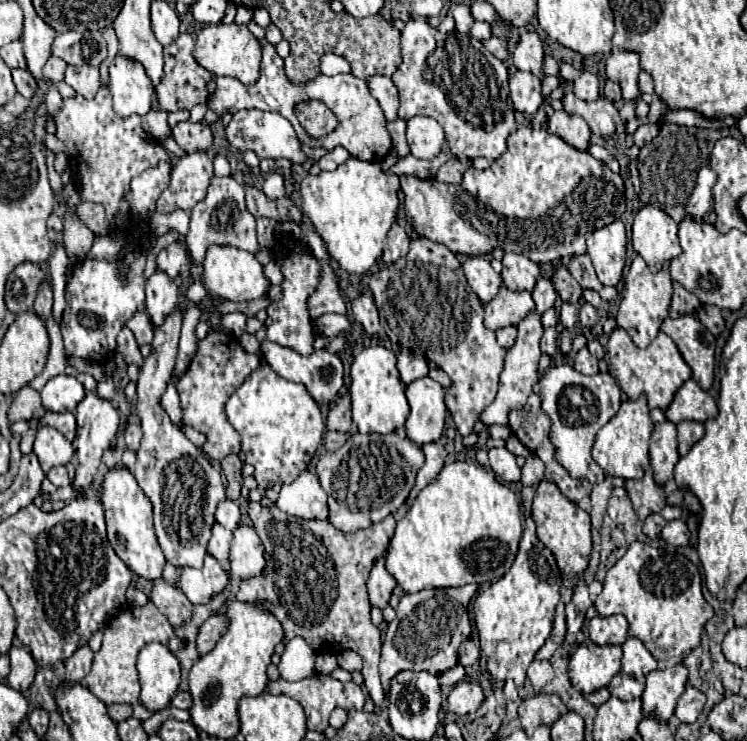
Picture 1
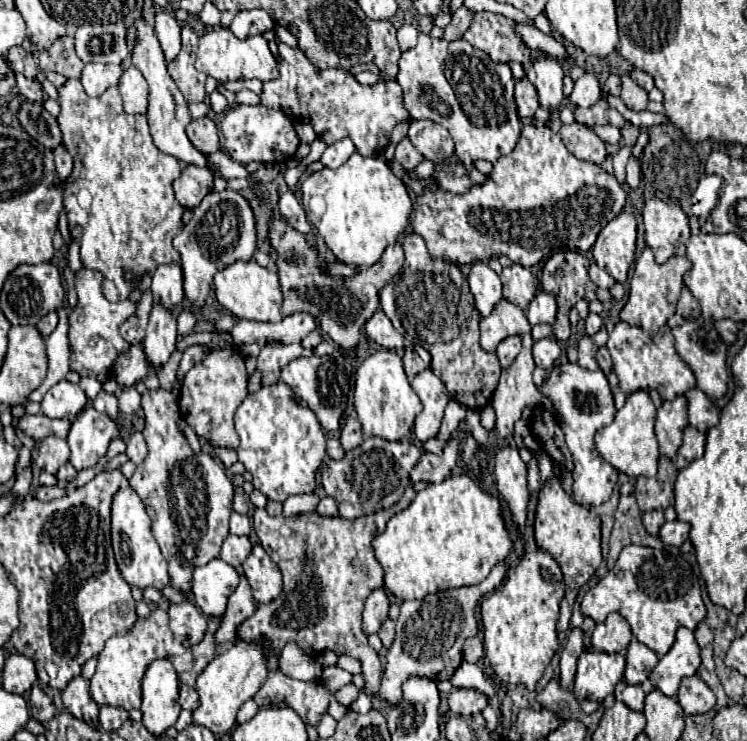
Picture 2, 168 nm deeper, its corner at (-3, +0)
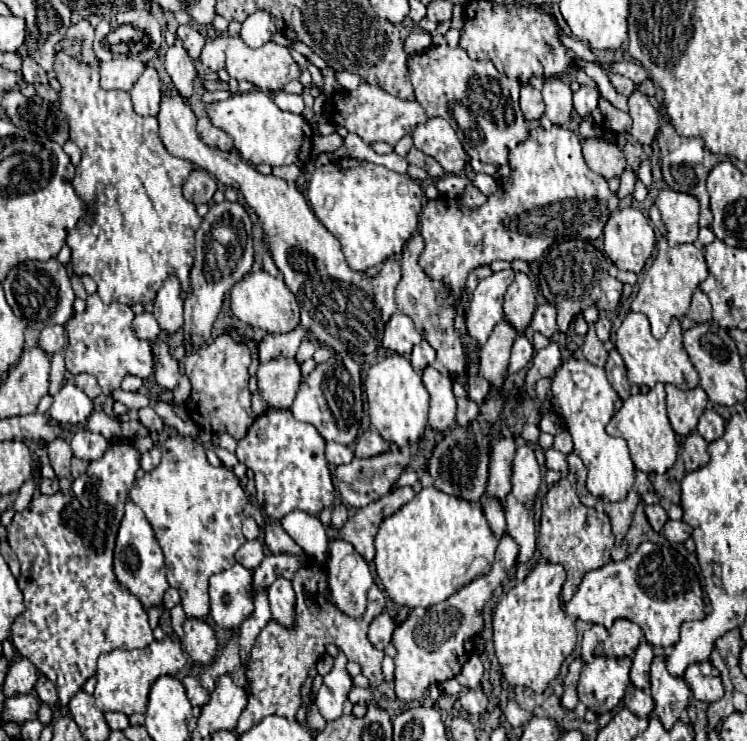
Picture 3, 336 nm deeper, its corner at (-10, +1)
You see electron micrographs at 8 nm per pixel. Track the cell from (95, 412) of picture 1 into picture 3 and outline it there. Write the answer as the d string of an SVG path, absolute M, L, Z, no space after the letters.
M80 430L70 440L70 446L72 446L72 454L76 458L92 462L92 460L98 460L106 452L108 440L102 434L92 434L88 430Z

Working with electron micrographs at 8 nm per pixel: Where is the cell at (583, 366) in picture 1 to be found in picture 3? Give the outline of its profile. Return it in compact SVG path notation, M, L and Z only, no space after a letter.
M590 323L588 327L588 334L586 334L584 346L582 346L584 356L586 356L588 362L592 362L596 366L604 366L606 364L606 358L608 358L608 352L606 352L604 344L596 336L595 324Z

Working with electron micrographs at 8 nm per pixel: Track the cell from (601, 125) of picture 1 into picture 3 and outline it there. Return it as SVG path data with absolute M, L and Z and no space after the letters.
M600 98L596 112L592 112L592 118L598 126L612 130L614 134L628 134L630 126L632 126L632 118L628 112L622 112L618 108L614 108L608 100Z

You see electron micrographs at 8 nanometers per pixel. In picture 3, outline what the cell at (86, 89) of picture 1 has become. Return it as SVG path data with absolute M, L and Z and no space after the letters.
M124 58L124 60L110 60L110 62L102 62L100 64L100 86L104 90L130 90L134 86L134 82L140 78L140 74L144 72L144 64L132 58Z

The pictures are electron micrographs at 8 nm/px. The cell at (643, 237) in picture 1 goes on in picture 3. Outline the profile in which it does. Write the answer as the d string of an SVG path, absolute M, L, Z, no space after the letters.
M666 188L658 194L656 204L668 230L668 244L676 246L696 240L700 214L700 202L696 196Z

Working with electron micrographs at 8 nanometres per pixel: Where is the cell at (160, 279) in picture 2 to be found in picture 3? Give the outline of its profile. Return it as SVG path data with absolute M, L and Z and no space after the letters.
M170 276L164 286L160 288L156 300L154 300L154 316L160 324L160 328L166 334L174 334L182 326L182 310L184 300L180 298L180 284L174 276Z

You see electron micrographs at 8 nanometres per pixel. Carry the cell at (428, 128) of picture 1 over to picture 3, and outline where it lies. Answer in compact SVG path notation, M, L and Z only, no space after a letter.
M430 118L412 132L414 148L432 156L448 174L460 174L466 164L466 152L456 130L444 118Z

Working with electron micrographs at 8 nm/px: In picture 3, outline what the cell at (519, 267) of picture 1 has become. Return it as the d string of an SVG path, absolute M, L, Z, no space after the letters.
M516 272L514 282L508 286L504 294L504 320L518 332L524 332L532 320L536 308L536 298L532 290L532 282L526 274Z

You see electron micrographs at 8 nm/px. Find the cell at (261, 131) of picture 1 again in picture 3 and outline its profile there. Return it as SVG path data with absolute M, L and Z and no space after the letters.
M250 90L246 94L236 94L222 102L210 102L204 106L206 116L216 128L222 128L234 140L234 148L238 150L240 158L250 162L252 166L270 164L286 166L306 162L310 156L308 146L312 146L312 128L300 114L280 110L272 98L260 90Z

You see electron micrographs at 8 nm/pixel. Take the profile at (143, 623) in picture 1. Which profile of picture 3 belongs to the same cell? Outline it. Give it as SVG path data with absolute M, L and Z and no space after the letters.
M166 636L162 642L152 642L148 648L142 650L128 650L128 652L108 652L100 656L98 660L98 672L96 672L96 690L94 700L96 708L102 712L122 712L126 716L146 712L150 686L156 678L164 674L178 674L188 662L188 656L184 656L182 644L176 638Z

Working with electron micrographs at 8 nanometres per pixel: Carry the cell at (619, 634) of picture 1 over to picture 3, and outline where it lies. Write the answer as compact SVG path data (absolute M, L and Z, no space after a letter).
M616 620L604 640L604 652L608 658L632 658L642 640L644 632L634 622Z

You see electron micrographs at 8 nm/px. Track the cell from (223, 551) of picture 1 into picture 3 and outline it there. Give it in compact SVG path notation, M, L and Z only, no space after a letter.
M248 540L238 552L236 552L236 560L248 568L248 570L256 570L260 566L260 562L264 560L264 546L258 540Z

